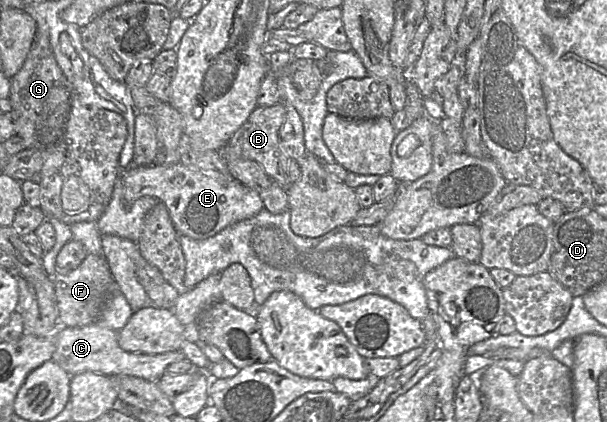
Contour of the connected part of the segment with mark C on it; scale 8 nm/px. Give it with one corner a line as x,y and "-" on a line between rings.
97,324
79,327
61,326
55,332
56,349
52,360
71,377
82,372
96,372
107,376
132,376
148,381
156,381
166,368
181,361
185,356
180,351
161,354
128,352
118,344
118,331

